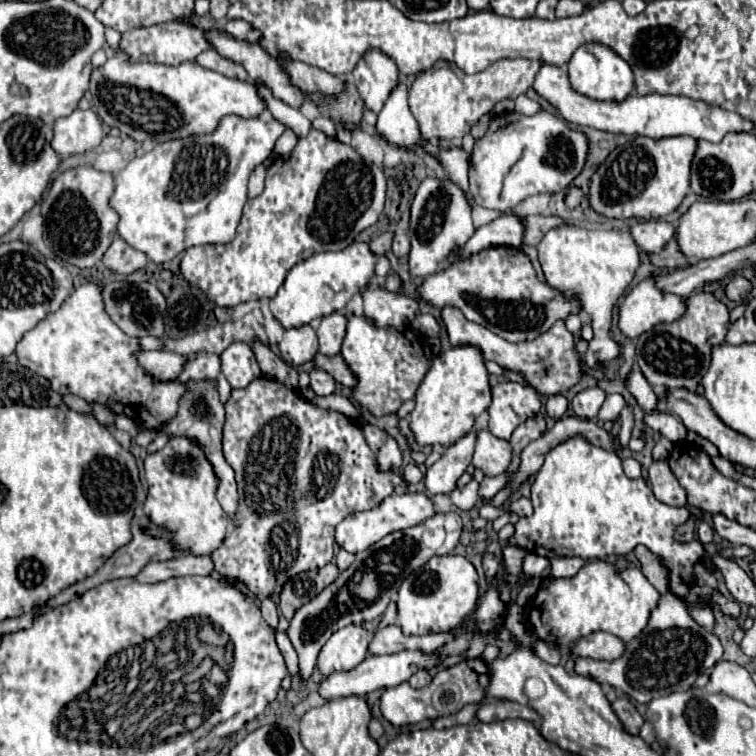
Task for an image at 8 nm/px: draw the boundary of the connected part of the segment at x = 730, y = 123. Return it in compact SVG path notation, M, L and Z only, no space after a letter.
M543 64L533 82L535 92L545 98L551 106L559 110L559 114L573 124L591 126L613 134L643 134L649 138L667 138L667 136L693 136L703 138L707 142L719 142L727 132L753 132L753 122L743 120L735 112L727 112L723 108L697 102L683 96L661 96L661 94L631 94L625 102L597 102L583 94L577 94L567 78L567 72L559 66Z

